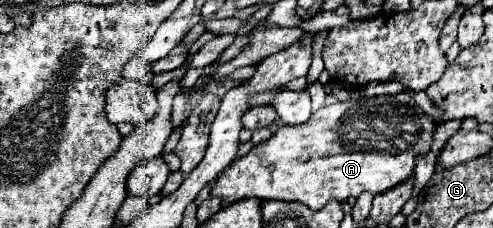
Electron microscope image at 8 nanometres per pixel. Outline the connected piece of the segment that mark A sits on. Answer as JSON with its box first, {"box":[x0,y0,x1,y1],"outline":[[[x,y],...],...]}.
{"box":[210,93,434,211],"outline":[[[408,93],[326,105],[312,113],[308,123],[296,127],[284,125],[270,141],[256,145],[246,157],[236,159],[220,175],[210,197],[298,201],[316,211],[332,199],[346,201],[364,191],[380,195],[414,175],[414,159],[430,151],[434,131],[434,119]]]}

